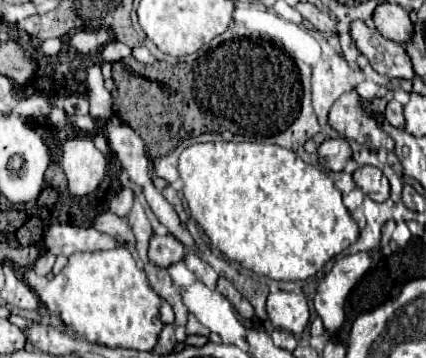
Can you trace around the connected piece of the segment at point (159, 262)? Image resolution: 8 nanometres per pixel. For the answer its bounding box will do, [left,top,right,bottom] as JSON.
[149,235,185,267]

